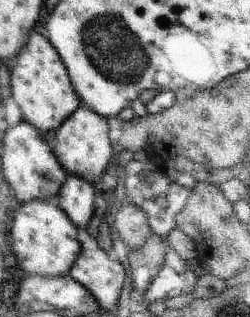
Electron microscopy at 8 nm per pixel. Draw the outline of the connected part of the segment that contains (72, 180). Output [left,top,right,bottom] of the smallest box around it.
[56,174,97,226]

